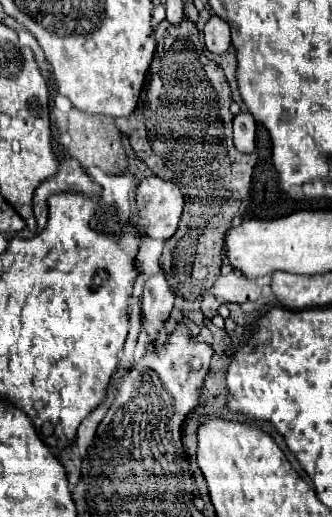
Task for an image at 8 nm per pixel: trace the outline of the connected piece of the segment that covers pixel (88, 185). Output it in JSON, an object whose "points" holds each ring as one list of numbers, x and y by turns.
{"points":[[66,158,60,162,60,170,46,182,42,182,34,194,34,212,38,220,38,232,46,226,46,212,48,212,48,198,60,192,78,192,84,196,102,196,102,186,86,174,82,164,74,158]]}

